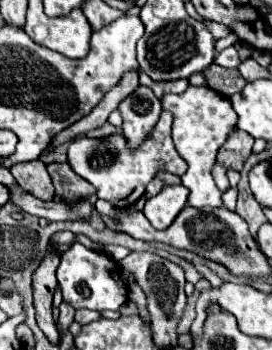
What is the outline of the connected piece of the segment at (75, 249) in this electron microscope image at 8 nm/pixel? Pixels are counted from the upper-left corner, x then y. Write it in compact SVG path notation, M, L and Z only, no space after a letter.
M74 243L70 249L62 253L62 261L56 271L56 277L62 289L64 301L74 309L84 307L94 311L106 311L106 309L116 311L128 299L128 287L122 279L118 265L106 253L90 251L82 243Z

